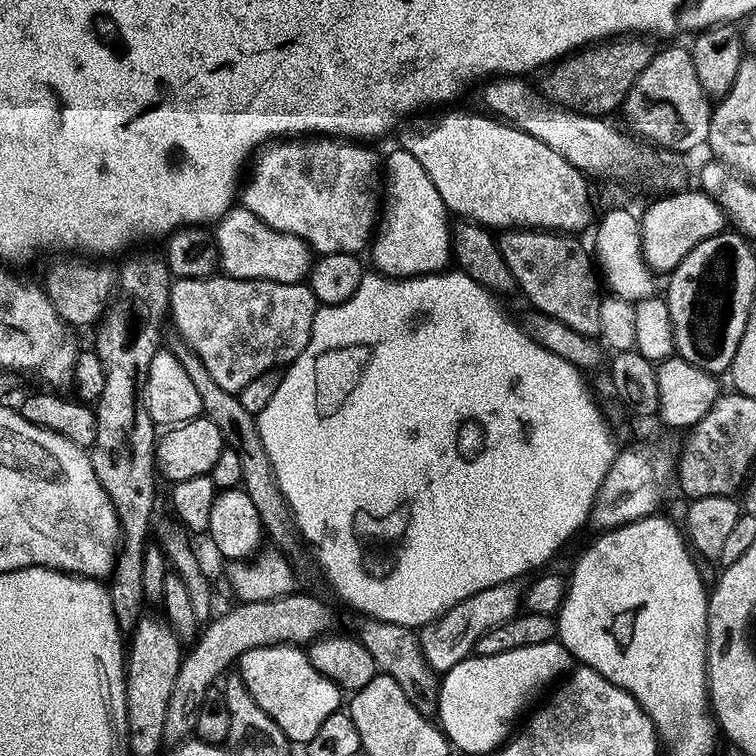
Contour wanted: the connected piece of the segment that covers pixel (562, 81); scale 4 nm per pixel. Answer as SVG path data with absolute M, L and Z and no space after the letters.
M613 38L603 42L597 42L587 48L581 48L562 60L557 60L543 73L544 81L538 84L539 91L545 101L559 107L568 109L569 112L579 112L581 116L607 117L607 112L612 112L621 107L624 95L638 82L638 74L650 66L654 55L654 48L647 44L644 38Z

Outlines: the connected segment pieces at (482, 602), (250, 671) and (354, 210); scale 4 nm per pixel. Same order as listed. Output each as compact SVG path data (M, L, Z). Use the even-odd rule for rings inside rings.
M508 581L498 586L488 587L471 595L444 612L439 620L423 625L419 631L420 649L429 664L433 666L451 666L465 660L475 651L475 646L482 635L515 617L522 606L522 588L519 583Z
M267 644L246 650L238 661L238 671L242 682L246 682L246 690L250 690L250 698L278 722L282 734L286 734L293 745L307 746L318 726L322 726L330 714L341 711L342 690L330 682L330 678L314 670L303 647Z
M323 134L315 138L284 138L261 147L255 160L242 188L242 206L262 223L275 231L296 235L316 254L360 254L369 247L382 205L382 160L372 146Z

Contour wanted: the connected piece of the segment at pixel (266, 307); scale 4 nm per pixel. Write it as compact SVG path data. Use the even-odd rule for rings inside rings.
M213 274L199 280L177 279L169 290L170 320L176 323L179 339L185 340L210 370L214 382L227 392L240 393L246 382L258 374L287 366L306 350L314 326L318 301L307 283L287 284L268 280L239 280L227 274Z

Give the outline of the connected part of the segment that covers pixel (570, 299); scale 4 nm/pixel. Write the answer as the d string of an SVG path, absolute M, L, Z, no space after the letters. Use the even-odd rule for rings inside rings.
M515 227L501 231L498 236L502 258L506 258L506 266L510 266L516 288L524 291L528 304L542 314L564 323L570 330L596 338L600 336L602 284L589 249L584 249L576 240L579 239L572 234L539 228Z

